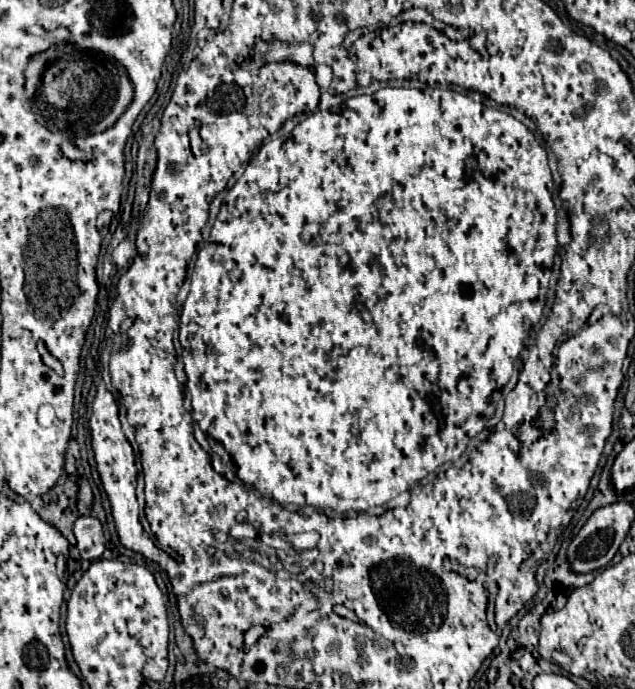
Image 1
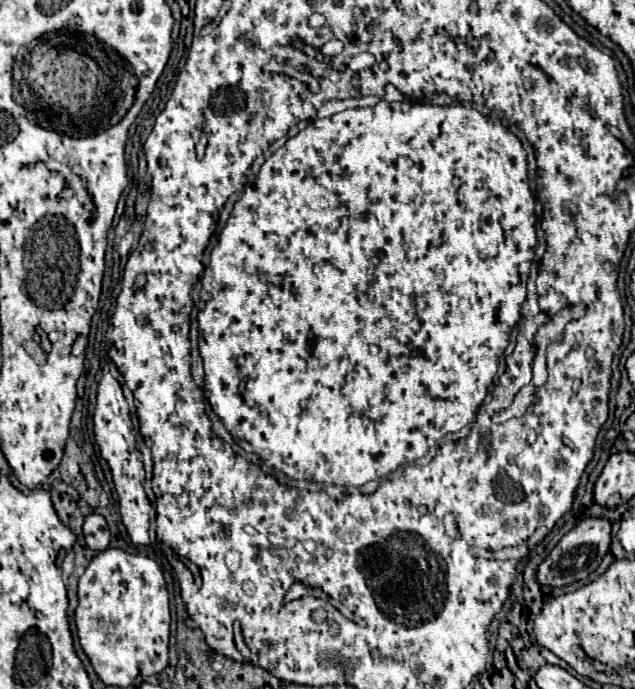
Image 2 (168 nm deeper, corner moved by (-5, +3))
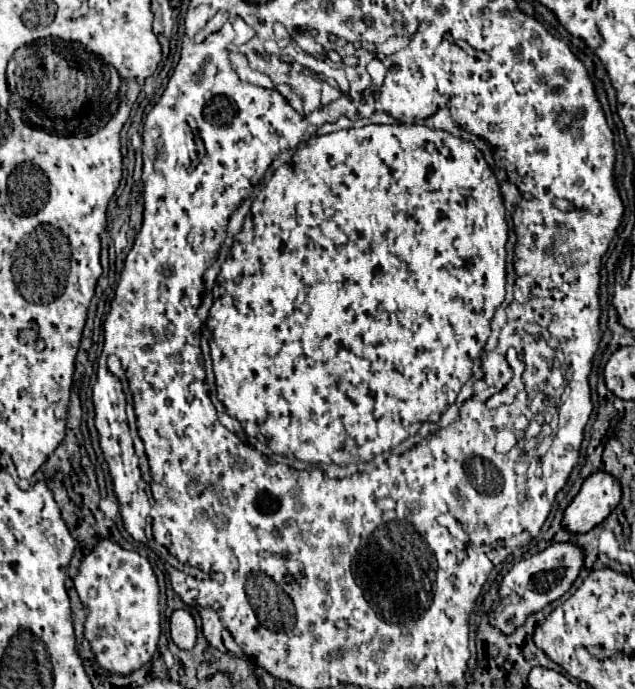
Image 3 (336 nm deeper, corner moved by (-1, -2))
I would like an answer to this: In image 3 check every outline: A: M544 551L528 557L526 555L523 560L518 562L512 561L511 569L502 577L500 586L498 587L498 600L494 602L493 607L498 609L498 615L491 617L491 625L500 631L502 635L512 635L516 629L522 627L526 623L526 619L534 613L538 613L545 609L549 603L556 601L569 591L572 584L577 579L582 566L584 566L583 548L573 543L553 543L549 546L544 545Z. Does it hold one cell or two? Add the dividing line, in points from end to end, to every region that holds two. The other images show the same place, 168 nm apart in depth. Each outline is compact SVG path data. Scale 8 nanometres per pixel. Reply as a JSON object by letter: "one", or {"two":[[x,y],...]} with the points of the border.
{"A":"one"}

